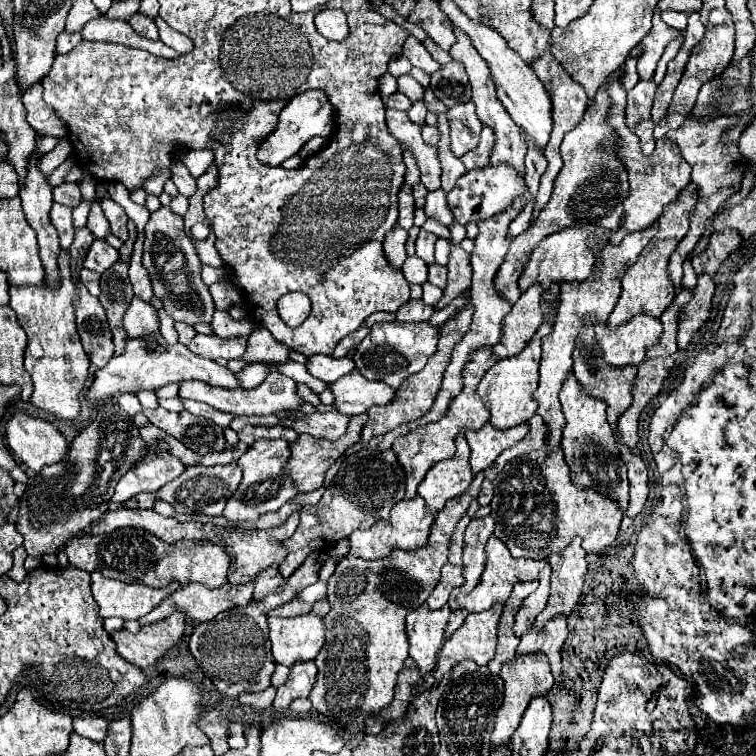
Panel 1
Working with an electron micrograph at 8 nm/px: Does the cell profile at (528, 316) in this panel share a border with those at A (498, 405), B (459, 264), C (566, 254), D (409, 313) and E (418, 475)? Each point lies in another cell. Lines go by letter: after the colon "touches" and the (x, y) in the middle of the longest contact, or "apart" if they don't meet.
A: touches (526, 345)
B: apart
C: touches (533, 286)
D: apart
E: touches (493, 354)

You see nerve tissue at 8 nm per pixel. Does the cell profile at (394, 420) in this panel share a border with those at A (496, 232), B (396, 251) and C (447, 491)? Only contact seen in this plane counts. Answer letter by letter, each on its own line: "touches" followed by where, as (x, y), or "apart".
A: touches (445, 369)
B: apart
C: apart

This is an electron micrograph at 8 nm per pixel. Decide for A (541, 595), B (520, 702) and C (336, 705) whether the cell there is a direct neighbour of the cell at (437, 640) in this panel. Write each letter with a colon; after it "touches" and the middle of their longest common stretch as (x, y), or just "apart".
A: apart
B: apart
C: touches (405, 630)

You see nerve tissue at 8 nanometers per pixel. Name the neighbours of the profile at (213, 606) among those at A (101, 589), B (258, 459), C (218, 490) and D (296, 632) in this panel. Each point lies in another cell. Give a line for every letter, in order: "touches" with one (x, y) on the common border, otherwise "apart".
A: touches (160, 603)
B: apart
C: apart
D: apart

